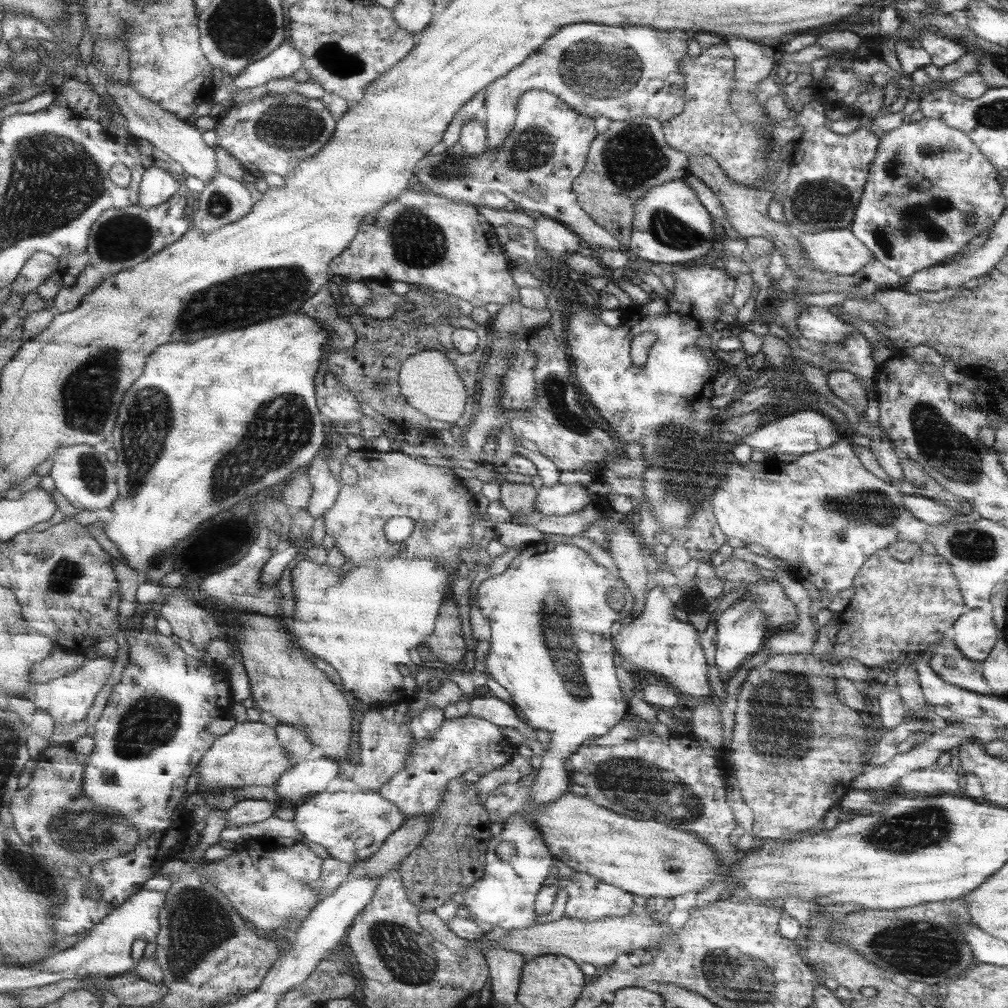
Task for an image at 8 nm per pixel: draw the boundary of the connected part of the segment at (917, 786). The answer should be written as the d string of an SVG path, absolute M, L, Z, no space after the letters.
M937 764L929 768L917 769L898 778L895 784L899 784L905 792L923 792L923 794L957 794L957 771L947 765L937 767Z

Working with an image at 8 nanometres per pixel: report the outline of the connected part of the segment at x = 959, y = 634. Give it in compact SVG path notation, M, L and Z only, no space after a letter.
M965 610L952 625L953 644L971 662L985 660L996 641L992 617L983 610Z

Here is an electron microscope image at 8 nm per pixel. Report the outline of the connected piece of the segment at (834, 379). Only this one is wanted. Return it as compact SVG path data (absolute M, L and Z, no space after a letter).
M827 371L826 384L839 400L849 404L855 411L864 412L868 401L866 390L854 374L845 371Z

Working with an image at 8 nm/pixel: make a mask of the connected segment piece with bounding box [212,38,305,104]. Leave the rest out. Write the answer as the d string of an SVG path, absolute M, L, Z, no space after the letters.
M290 38L279 46L275 53L253 62L245 72L237 75L232 83L216 89L212 100L223 104L227 100L232 100L236 90L249 90L267 84L269 80L275 78L293 76L303 66L305 66L305 59L301 57L301 51L297 51L296 46L293 46Z

